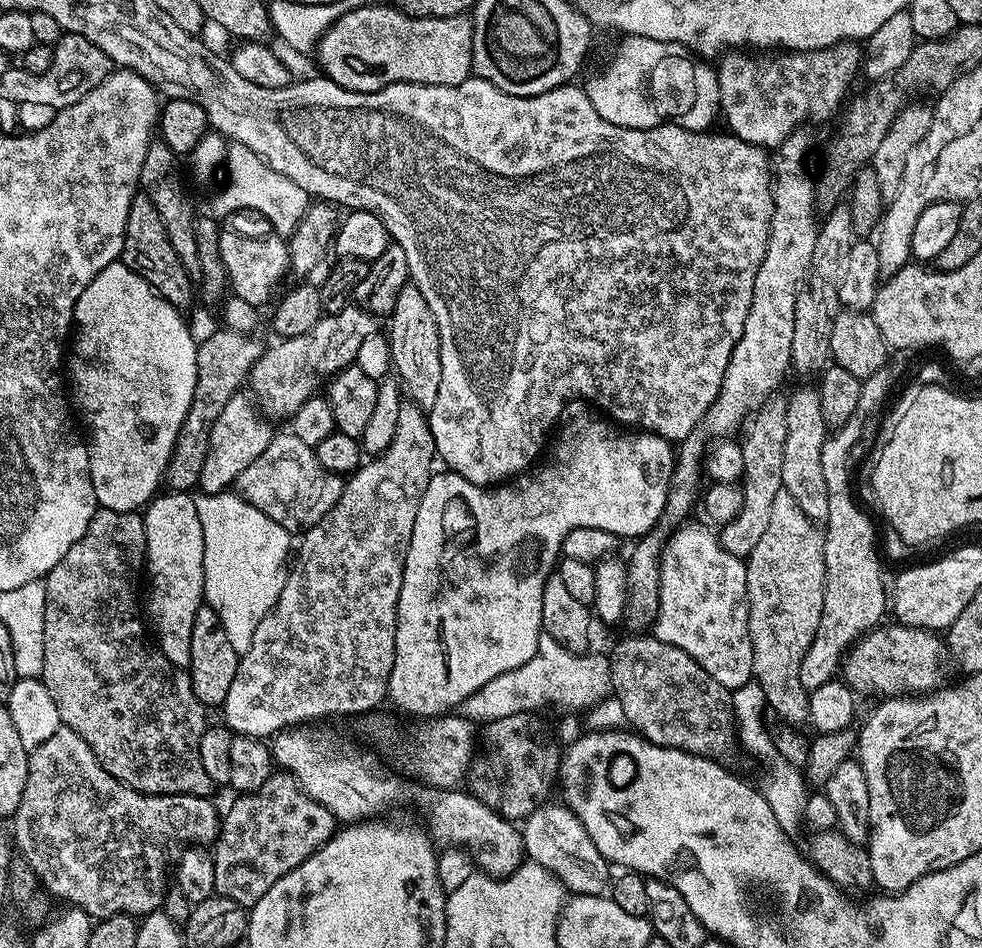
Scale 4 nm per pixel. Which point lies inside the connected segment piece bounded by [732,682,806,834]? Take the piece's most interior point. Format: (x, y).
(783, 786)

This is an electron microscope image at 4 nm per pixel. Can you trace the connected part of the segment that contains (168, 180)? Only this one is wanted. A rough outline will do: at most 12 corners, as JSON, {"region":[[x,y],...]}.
{"region":[[153,139],[139,191],[154,202],[166,238],[188,271],[200,274],[198,215],[180,181],[178,157]]}

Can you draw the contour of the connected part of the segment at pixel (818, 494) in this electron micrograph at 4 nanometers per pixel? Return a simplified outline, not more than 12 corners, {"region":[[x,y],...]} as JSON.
{"region":[[820,393],[788,396],[783,491],[813,522],[830,498],[822,446],[830,429]]}

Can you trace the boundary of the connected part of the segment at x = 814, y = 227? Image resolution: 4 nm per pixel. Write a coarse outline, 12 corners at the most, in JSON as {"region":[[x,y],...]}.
{"region":[[812,136],[771,153],[774,210],[718,398],[679,441],[665,525],[702,488],[702,433],[739,433],[792,362],[818,231]]}

